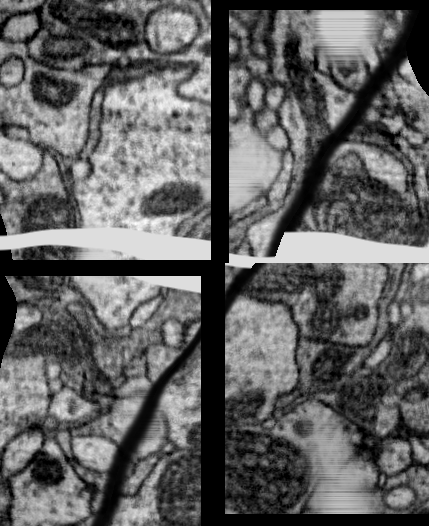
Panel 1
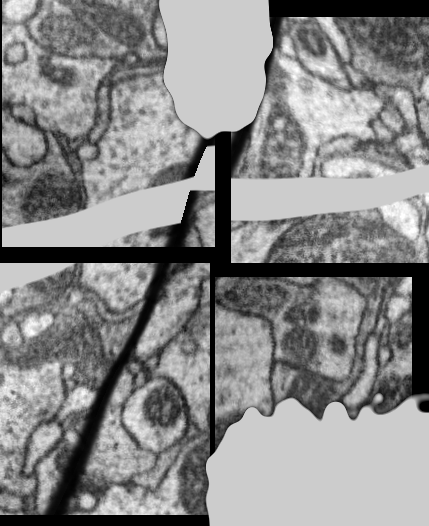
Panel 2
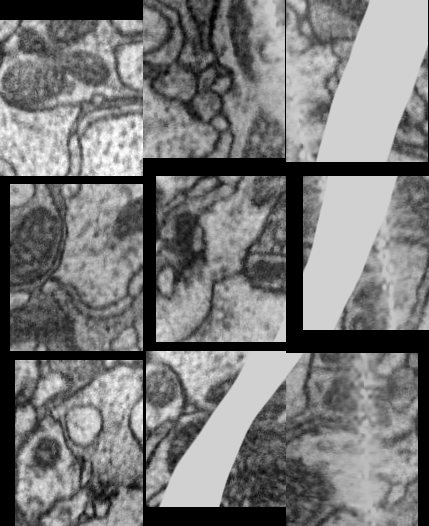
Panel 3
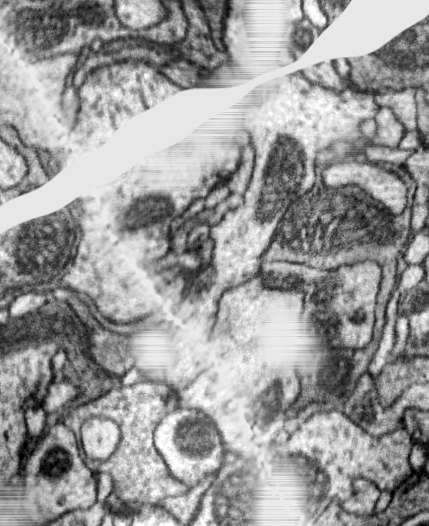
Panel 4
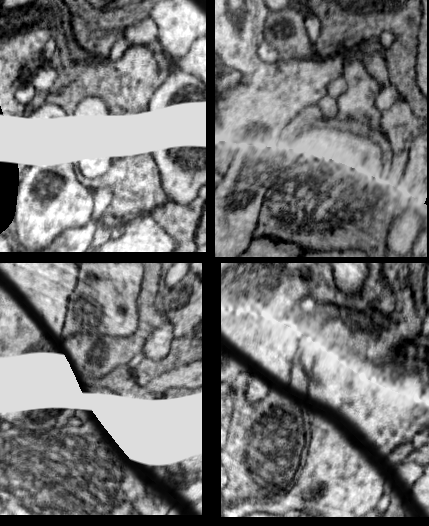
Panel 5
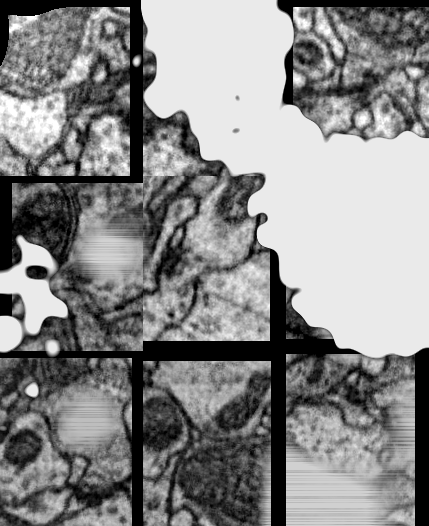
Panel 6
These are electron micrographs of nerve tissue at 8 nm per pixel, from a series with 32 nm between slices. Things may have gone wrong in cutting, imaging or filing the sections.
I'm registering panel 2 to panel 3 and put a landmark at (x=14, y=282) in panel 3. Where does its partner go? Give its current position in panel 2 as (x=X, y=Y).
(x=35, y=302)

